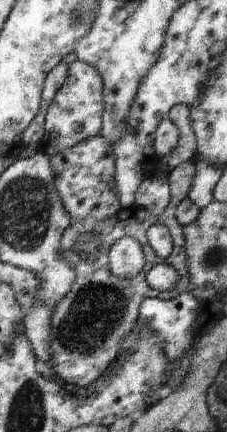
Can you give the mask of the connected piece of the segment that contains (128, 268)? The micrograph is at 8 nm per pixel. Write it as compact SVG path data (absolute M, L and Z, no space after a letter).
M123 236L109 250L109 269L121 279L131 279L143 272L145 256L134 237Z

